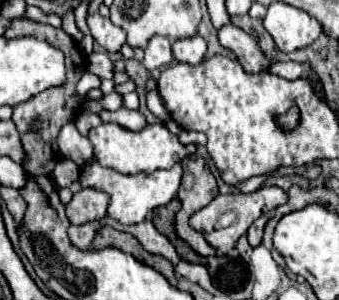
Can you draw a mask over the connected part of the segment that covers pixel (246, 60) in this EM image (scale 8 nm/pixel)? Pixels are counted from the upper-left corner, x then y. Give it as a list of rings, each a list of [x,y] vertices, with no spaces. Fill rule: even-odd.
[[[232,23],[220,27],[218,41],[220,41],[220,45],[224,45],[226,49],[236,53],[236,57],[246,73],[260,73],[270,67],[270,61],[264,57],[264,53],[256,45],[254,37],[248,35],[246,31],[242,31],[240,27],[236,27]]]

